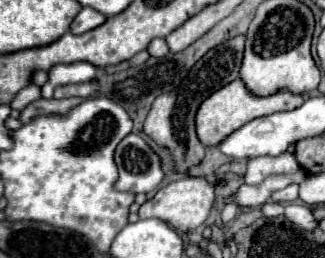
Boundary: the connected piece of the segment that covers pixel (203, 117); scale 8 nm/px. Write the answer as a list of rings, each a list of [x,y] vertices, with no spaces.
[[[238,78],[238,80],[230,82],[230,84],[226,84],[224,88],[216,90],[214,94],[210,94],[198,106],[198,112],[196,112],[196,134],[198,134],[198,138],[200,138],[200,142],[204,146],[218,146],[220,142],[224,142],[224,138],[228,138],[228,134],[236,132],[246,122],[250,122],[250,120],[254,120],[258,116],[268,116],[268,114],[280,112],[280,110],[294,110],[302,102],[304,102],[302,96],[294,96],[290,92],[278,92],[278,94],[272,94],[272,96],[266,96],[266,98],[252,96],[246,90],[246,86],[242,84],[242,80]]]

